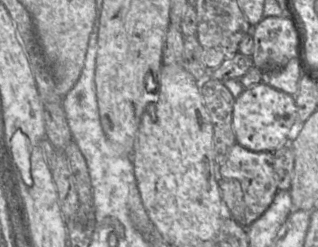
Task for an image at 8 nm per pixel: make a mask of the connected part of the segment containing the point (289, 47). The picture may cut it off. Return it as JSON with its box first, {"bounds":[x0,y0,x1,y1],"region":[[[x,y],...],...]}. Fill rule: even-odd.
{"bounds":[253,16,302,71],"region":[[[289,16],[263,18],[253,31],[254,67],[264,71],[282,69],[291,59],[300,59],[302,36],[298,24]]]}

